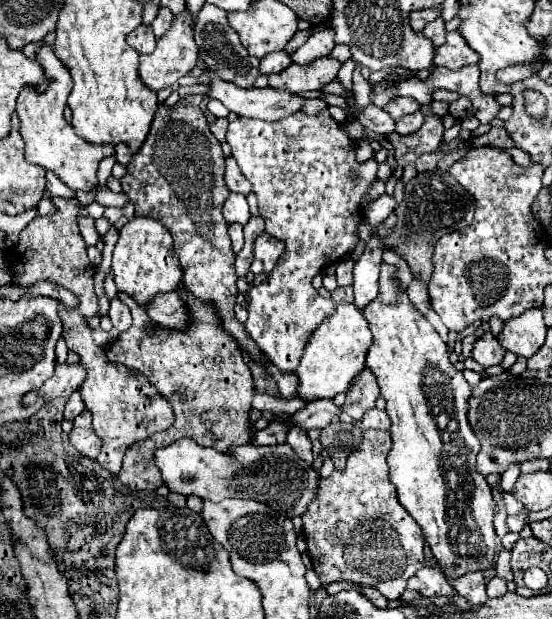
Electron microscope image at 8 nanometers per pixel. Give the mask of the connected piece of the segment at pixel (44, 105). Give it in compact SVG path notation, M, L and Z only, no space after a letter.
M40 42L40 48L36 50L36 60L42 64L44 76L46 76L46 88L44 92L38 92L36 88L24 88L18 96L16 114L20 118L20 134L26 142L26 160L30 164L38 164L46 170L52 170L62 182L66 182L74 192L76 190L94 190L96 188L96 170L98 162L106 156L114 154L112 144L86 144L86 140L78 138L72 124L64 120L64 106L66 98L72 90L72 78L68 68L54 56L54 48Z

